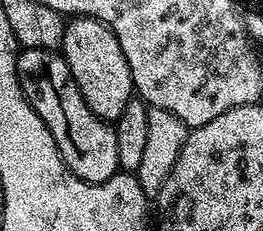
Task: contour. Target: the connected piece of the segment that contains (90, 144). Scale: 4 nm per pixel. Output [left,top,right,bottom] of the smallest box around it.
[17,48,120,183]

